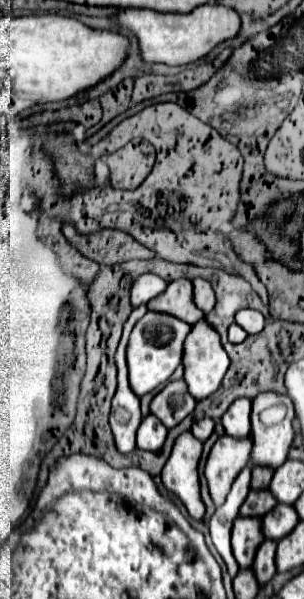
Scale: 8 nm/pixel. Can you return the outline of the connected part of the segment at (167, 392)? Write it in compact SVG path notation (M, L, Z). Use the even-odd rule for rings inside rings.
M171 381L153 397L151 413L171 429L195 409L195 403L197 401L189 395L185 381Z

